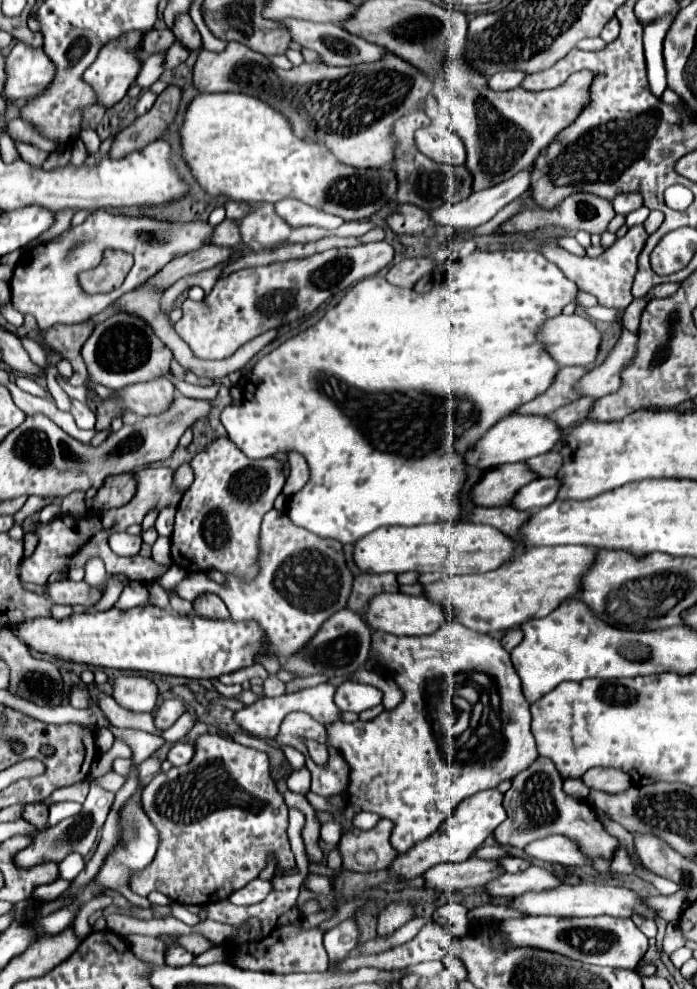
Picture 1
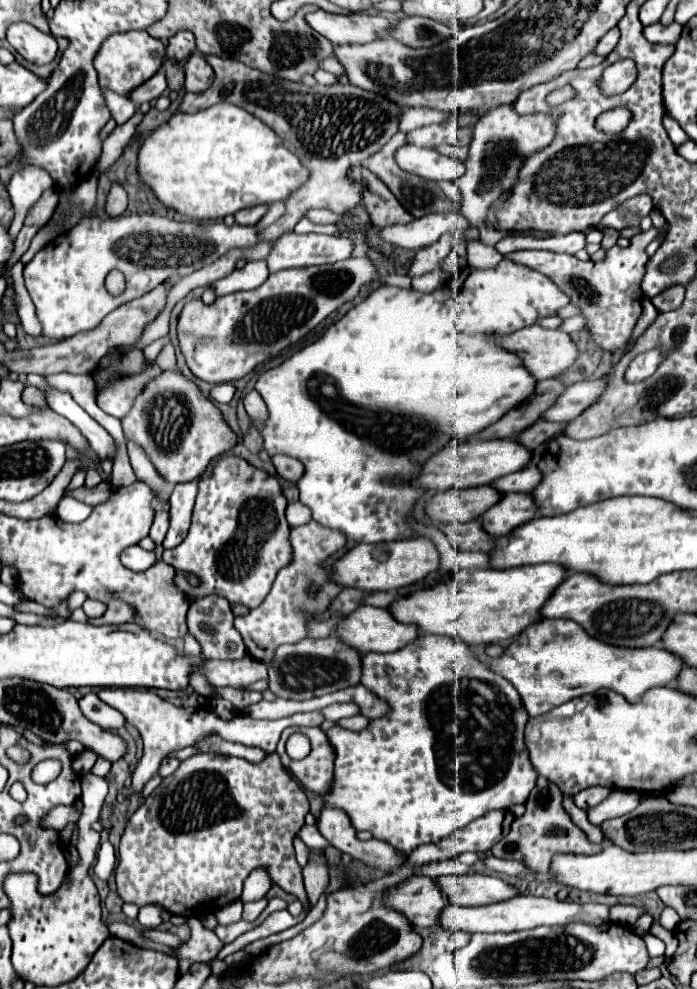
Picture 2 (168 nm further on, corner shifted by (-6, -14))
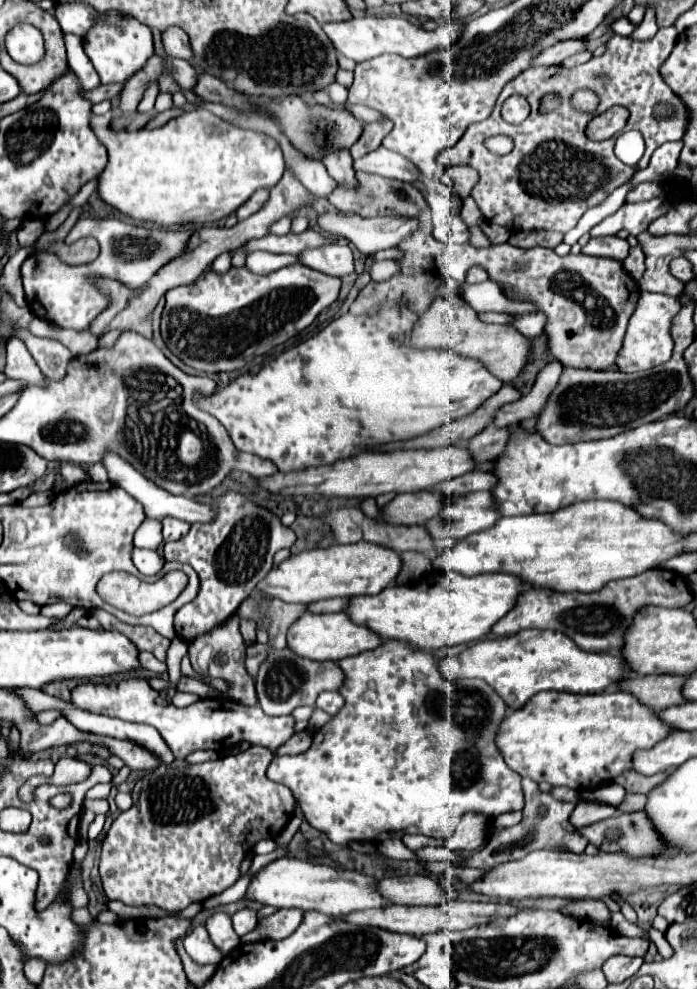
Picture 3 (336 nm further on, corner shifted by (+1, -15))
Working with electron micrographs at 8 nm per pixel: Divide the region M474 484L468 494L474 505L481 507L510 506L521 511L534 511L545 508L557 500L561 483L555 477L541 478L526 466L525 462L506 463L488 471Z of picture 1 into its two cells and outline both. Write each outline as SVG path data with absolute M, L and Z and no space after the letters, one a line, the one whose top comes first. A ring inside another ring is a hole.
M525 462L502 464L483 475L468 494L474 505L481 507L507 506L522 486L539 478Z
M539 477L522 486L514 498L511 498L508 506L521 511L545 508L557 500L560 487L561 483L555 477Z

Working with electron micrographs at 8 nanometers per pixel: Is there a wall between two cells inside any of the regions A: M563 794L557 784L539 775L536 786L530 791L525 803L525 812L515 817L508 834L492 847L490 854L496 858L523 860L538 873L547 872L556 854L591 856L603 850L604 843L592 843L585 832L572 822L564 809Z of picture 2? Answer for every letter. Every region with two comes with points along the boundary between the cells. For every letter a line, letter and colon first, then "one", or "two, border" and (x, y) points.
A: one

